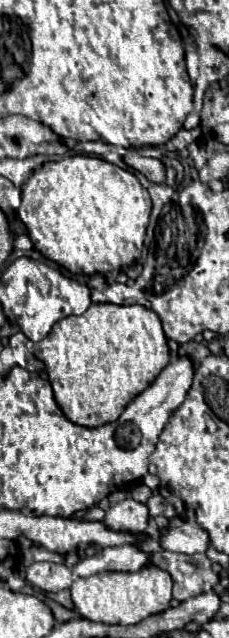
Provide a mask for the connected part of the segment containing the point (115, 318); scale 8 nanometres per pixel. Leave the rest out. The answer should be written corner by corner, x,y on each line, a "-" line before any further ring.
93,303
81,317
61,319
51,335
35,345
35,357
47,367
47,375
55,393
55,401
63,413
79,427
103,427
121,415
125,405
145,391
165,365
169,365
169,345
159,317
141,305

